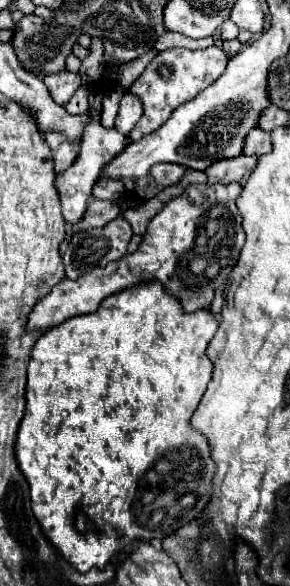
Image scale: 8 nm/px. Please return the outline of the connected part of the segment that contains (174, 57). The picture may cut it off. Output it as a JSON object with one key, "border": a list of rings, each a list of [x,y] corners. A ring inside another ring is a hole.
{"border":[[[210,46],[206,50],[184,50],[184,48],[172,48],[172,50],[164,50],[160,52],[144,70],[144,74],[132,84],[130,92],[138,94],[138,98],[144,104],[144,114],[140,118],[140,122],[136,122],[136,126],[130,132],[130,140],[140,140],[146,134],[152,134],[154,130],[158,130],[168,118],[170,114],[182,104],[192,100],[198,92],[202,92],[206,86],[210,86],[214,80],[218,80],[224,72],[228,64],[228,56],[224,54],[224,50],[220,46]],[[160,66],[170,66],[170,76],[168,80],[160,76]]]}

